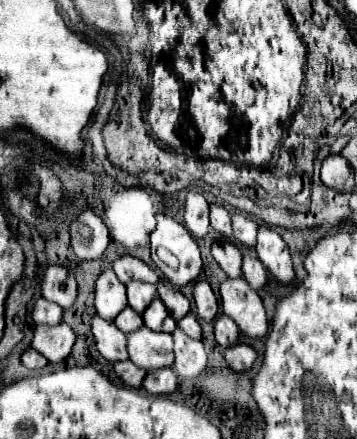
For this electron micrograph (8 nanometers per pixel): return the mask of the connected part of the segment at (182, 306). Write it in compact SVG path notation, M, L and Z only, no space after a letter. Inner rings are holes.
M158 283L158 297L164 301L174 321L180 321L180 317L186 317L190 313L190 301L180 291Z

